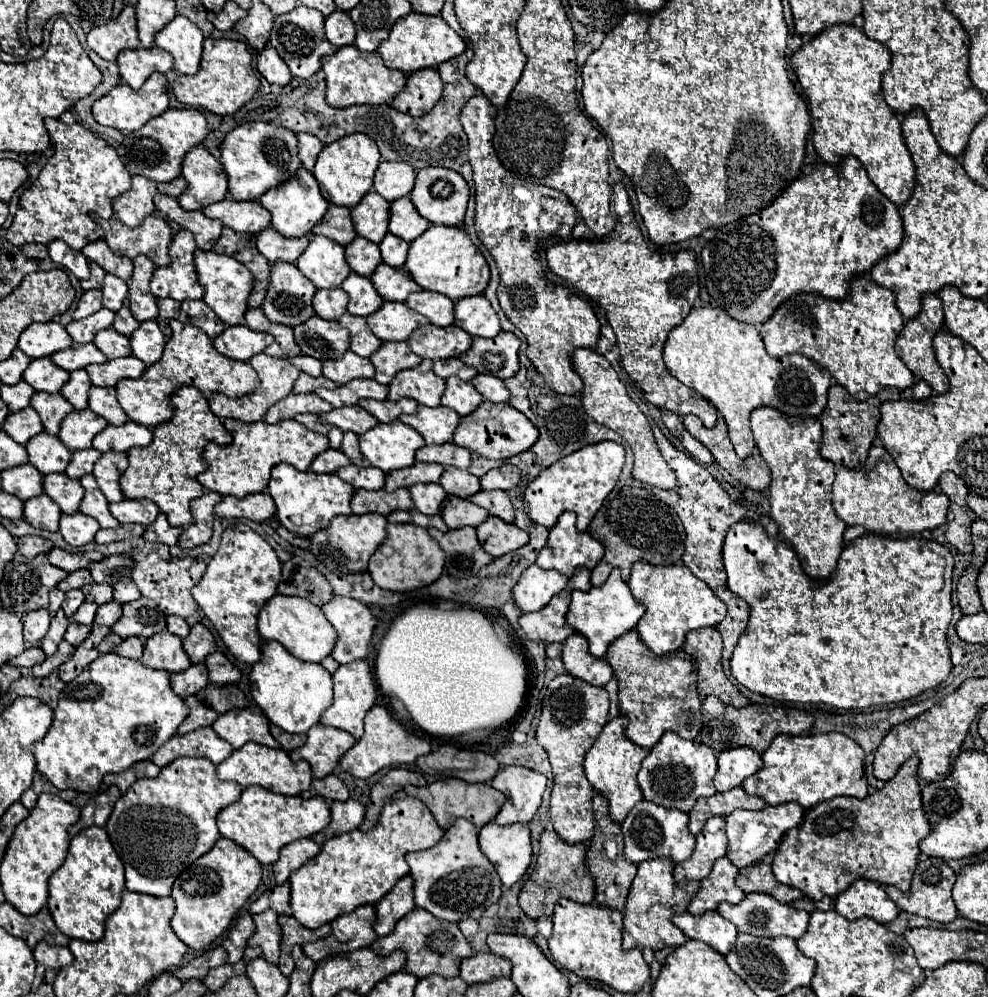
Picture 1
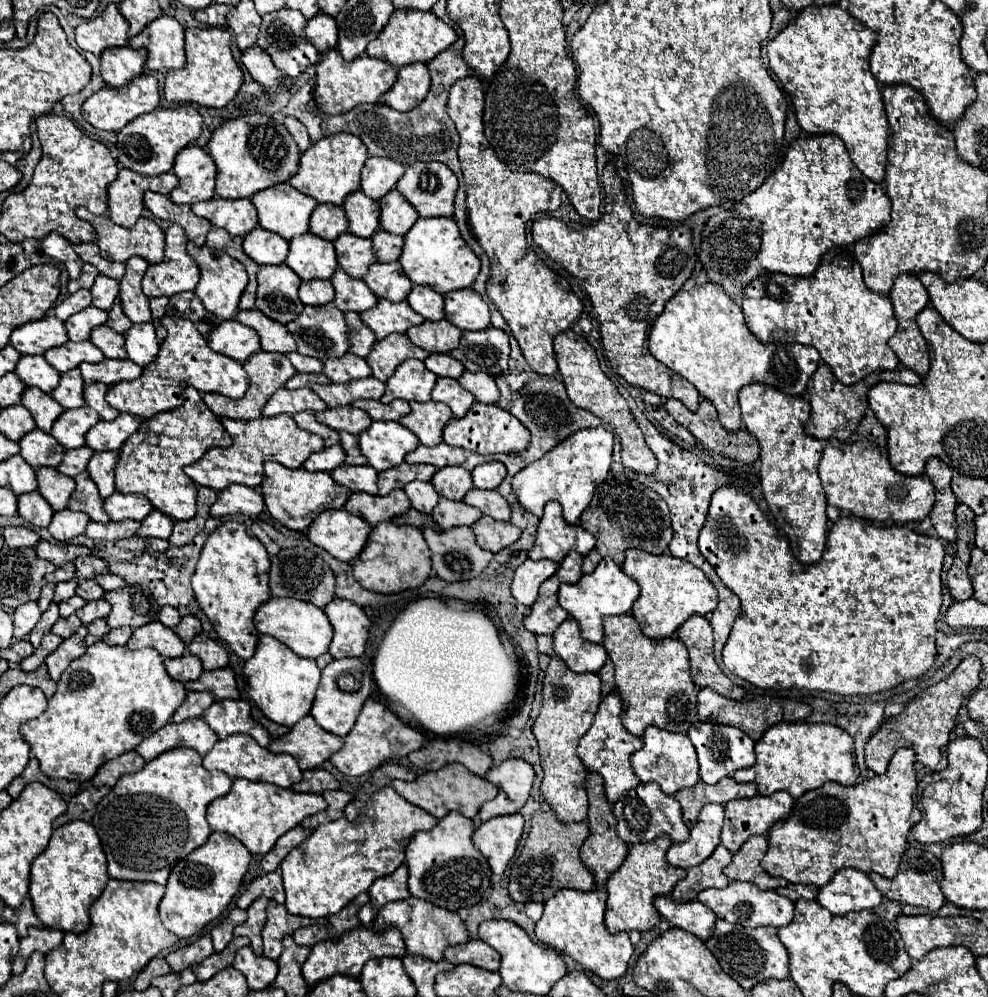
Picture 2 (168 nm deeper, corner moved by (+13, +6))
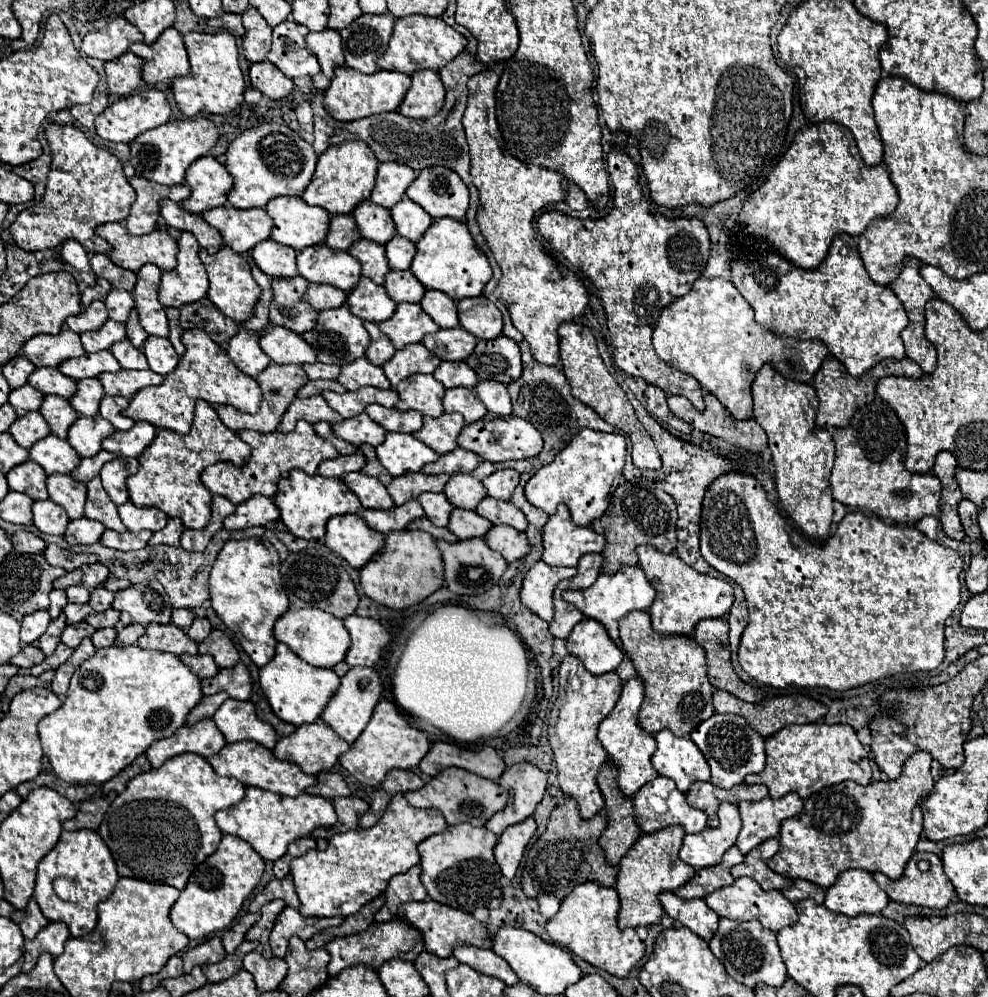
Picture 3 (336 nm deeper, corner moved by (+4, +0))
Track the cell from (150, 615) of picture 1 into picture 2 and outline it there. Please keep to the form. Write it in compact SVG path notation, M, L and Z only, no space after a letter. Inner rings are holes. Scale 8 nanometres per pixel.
M125 585L117 591L109 591L103 597L111 603L111 613L105 619L109 627L141 627L159 617L159 605L151 593L139 585Z

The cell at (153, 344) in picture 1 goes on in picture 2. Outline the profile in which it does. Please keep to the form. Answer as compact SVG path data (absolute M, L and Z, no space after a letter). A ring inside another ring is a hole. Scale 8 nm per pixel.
M143 323L143 325L133 325L127 333L127 353L129 359L135 361L141 367L147 367L151 361L155 361L157 351L159 351L159 339L155 335L153 323Z

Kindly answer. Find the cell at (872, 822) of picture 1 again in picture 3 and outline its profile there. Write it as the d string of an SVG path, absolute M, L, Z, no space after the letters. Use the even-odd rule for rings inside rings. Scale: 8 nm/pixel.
M916 751L906 759L902 775L894 781L878 781L864 787L844 781L814 793L804 801L800 815L782 823L780 851L768 859L768 867L788 879L806 879L824 889L842 871L854 867L900 879L922 833L920 817L914 821L914 811L934 785L930 761L930 753Z

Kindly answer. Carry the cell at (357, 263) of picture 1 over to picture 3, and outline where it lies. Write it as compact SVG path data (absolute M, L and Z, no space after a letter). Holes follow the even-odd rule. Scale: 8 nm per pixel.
M360 239L358 243L354 243L354 247L348 249L348 253L360 261L364 277L370 277L378 285L384 283L384 275L390 267L388 267L388 259L384 255L382 245L374 243L374 241Z

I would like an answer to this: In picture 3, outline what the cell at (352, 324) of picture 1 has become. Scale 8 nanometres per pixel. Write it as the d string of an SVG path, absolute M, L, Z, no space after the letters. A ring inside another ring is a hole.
M364 321L364 327L366 327L366 331L370 333L370 347L366 349L366 355L364 355L364 357L366 357L372 365L384 365L384 363L394 355L396 349L392 349L390 339L378 329L376 323Z

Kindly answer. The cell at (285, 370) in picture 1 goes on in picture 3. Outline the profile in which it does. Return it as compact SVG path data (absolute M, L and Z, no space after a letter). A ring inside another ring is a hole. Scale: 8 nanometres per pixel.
M270 363L260 375L258 375L258 385L262 389L262 405L256 413L242 413L232 405L216 405L216 413L222 419L222 423L232 429L232 431L242 431L242 429L250 429L250 431L260 431L260 433L270 433L276 431L284 411L288 409L288 405L294 401L296 391L308 381L308 375L302 371L300 365L276 365Z

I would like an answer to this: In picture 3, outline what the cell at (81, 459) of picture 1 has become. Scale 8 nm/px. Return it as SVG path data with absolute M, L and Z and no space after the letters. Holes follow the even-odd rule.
M100 451L98 455L94 455L94 457L90 457L90 459L82 459L82 463L80 463L70 475L72 475L76 481L80 481L80 483L88 483L90 479L94 479L94 477L100 473L102 465L108 463L108 459L112 459L112 457L114 457L112 453Z

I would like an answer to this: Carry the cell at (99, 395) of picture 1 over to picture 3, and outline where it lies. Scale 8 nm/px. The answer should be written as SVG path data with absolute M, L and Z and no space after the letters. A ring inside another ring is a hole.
M104 395L102 401L100 401L100 415L104 419L108 419L116 429L130 429L134 425L134 421L130 417L124 417L122 411L126 409L128 401L122 399L122 403L118 403L118 397L110 397L110 395Z

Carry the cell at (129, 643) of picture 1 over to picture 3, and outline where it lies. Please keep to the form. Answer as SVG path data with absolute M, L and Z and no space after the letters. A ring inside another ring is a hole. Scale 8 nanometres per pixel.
M128 625L128 627L122 627L118 631L118 637L116 637L116 645L118 647L128 647L128 645L134 645L140 635L144 633L144 627L142 625Z

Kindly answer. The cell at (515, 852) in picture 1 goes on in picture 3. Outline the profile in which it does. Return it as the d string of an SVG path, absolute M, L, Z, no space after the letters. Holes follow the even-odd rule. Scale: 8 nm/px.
M528 817L522 823L510 825L500 835L500 839L494 847L494 855L496 855L496 863L500 865L504 877L512 879L516 875L516 869L520 865L524 849L526 849L528 841L532 839L534 833L536 833L536 823L532 817Z

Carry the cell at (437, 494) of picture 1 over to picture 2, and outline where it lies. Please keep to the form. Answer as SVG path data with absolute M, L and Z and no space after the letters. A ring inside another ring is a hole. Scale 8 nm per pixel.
M411 481L409 485L403 487L405 493L409 495L409 501L411 501L411 507L421 511L421 513L431 513L433 507L437 505L437 491L433 489L431 483L421 483L421 481Z

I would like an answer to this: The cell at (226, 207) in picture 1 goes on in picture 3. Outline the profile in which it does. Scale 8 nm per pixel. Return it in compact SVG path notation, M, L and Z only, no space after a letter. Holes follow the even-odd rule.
M216 207L202 213L204 221L220 231L226 245L236 253L246 253L270 237L272 219L264 209L238 211L234 207Z

